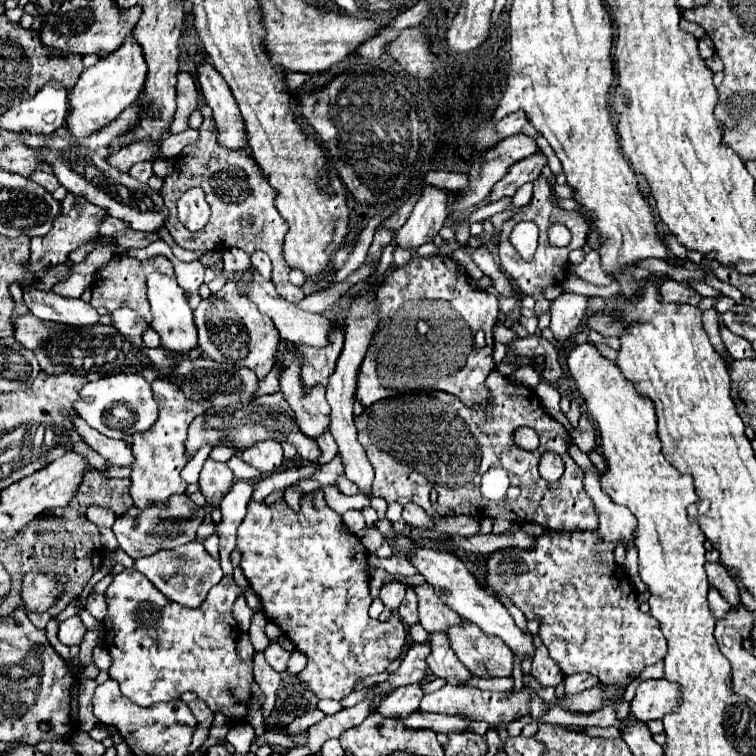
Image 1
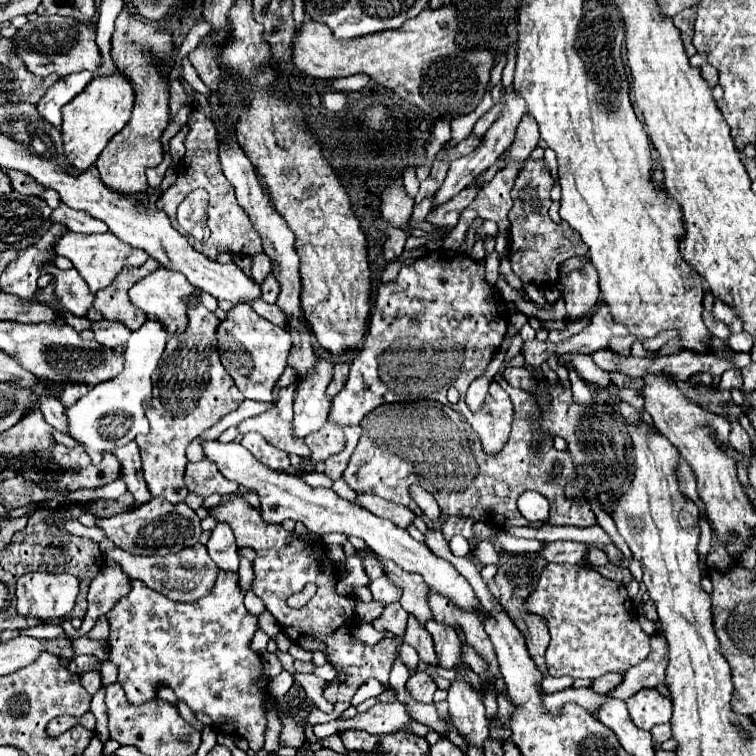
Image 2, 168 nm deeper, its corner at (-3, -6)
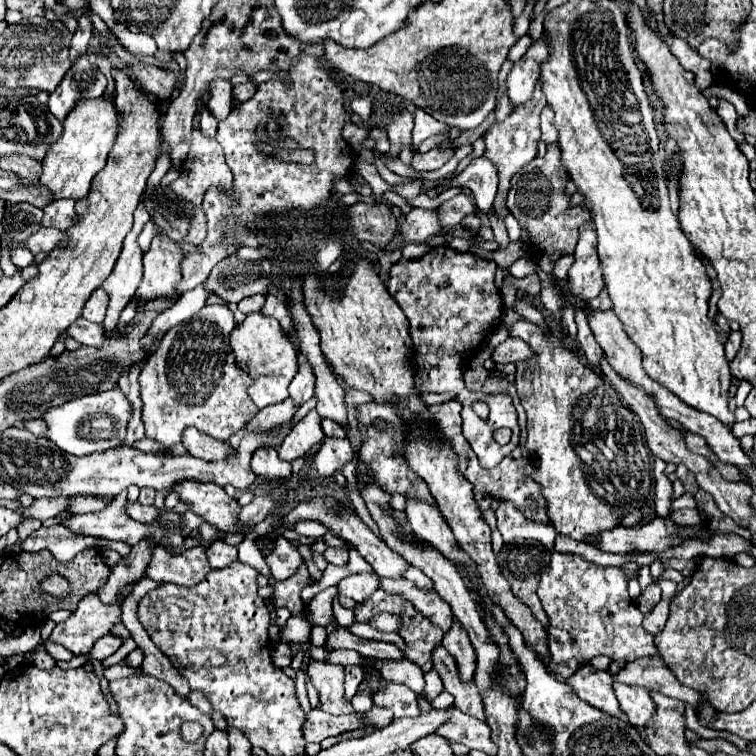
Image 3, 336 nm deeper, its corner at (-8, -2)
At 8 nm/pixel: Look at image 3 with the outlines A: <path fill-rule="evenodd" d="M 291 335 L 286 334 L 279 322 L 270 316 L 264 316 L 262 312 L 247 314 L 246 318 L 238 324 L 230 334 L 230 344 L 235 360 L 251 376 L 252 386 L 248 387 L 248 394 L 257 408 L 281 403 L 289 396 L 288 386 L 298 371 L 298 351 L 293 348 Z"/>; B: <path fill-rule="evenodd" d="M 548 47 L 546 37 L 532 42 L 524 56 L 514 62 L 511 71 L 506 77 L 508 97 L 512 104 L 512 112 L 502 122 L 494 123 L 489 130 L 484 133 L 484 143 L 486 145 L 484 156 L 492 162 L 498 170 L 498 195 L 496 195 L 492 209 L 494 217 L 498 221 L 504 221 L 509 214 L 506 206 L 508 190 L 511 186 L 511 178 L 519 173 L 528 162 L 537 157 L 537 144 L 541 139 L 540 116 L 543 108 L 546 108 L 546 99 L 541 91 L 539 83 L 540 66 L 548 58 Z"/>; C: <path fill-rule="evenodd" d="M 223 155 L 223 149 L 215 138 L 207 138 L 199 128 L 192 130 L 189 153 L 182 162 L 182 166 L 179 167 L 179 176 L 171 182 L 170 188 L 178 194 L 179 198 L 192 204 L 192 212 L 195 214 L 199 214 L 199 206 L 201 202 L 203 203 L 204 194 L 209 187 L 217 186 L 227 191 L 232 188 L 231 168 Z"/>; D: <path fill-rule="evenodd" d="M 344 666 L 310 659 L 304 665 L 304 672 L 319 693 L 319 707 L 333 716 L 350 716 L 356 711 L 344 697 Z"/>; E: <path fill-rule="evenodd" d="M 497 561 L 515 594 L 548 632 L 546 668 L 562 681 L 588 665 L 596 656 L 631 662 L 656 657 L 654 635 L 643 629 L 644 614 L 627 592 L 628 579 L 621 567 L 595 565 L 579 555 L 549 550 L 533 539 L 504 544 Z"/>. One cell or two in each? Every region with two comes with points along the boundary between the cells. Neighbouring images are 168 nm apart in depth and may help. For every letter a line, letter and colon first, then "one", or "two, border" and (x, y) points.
A: one
B: two, border (538, 83), (534, 86), (531, 98), (512, 109)
C: one
D: one
E: two, border (552, 551), (550, 561), (539, 575), (536, 588), (536, 595), (548, 618), (546, 629)

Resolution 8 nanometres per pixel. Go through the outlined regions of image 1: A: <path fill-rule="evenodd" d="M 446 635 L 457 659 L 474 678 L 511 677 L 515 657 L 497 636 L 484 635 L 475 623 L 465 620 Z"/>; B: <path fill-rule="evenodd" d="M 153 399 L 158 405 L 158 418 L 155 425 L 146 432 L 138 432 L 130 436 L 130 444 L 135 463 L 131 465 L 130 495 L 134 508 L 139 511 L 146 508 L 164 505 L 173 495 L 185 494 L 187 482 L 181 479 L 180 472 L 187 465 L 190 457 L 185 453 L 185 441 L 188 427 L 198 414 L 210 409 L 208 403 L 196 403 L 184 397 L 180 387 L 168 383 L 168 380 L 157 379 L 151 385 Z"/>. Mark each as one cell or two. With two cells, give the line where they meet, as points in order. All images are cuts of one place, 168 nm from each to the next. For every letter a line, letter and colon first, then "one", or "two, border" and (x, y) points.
A: one
B: one

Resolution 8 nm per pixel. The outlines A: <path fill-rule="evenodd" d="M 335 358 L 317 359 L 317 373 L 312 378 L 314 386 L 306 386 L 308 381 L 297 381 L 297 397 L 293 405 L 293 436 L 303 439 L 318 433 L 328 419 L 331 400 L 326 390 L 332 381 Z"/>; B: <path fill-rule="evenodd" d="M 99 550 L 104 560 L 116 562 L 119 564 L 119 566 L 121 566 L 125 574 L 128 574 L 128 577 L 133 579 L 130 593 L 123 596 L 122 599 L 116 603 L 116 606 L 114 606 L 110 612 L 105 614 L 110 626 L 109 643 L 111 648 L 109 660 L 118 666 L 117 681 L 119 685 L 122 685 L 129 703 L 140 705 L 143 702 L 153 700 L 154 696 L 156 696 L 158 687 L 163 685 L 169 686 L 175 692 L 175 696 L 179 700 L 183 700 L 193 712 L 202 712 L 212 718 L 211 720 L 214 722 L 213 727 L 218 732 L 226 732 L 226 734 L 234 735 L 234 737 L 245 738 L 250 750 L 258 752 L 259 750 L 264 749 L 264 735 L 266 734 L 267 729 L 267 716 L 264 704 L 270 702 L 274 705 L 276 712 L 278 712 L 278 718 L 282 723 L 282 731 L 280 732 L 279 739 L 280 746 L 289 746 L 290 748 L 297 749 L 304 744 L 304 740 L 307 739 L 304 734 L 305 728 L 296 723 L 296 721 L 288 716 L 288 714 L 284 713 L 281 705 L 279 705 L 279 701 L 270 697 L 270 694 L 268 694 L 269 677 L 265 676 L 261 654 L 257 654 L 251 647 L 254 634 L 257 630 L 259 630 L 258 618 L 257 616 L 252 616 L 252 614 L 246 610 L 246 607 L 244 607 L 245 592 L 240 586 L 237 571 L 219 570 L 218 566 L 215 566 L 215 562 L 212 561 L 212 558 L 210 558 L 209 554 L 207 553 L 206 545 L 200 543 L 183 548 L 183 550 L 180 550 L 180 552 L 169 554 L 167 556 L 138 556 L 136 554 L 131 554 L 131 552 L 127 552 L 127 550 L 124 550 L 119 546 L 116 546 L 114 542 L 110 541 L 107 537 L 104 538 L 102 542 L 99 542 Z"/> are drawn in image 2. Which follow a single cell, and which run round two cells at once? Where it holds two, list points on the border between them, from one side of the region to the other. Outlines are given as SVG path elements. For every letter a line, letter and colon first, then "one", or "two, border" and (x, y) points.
A: one
B: two, border (219, 570), (209, 590), (194, 601), (175, 601), (142, 581), (133, 580)

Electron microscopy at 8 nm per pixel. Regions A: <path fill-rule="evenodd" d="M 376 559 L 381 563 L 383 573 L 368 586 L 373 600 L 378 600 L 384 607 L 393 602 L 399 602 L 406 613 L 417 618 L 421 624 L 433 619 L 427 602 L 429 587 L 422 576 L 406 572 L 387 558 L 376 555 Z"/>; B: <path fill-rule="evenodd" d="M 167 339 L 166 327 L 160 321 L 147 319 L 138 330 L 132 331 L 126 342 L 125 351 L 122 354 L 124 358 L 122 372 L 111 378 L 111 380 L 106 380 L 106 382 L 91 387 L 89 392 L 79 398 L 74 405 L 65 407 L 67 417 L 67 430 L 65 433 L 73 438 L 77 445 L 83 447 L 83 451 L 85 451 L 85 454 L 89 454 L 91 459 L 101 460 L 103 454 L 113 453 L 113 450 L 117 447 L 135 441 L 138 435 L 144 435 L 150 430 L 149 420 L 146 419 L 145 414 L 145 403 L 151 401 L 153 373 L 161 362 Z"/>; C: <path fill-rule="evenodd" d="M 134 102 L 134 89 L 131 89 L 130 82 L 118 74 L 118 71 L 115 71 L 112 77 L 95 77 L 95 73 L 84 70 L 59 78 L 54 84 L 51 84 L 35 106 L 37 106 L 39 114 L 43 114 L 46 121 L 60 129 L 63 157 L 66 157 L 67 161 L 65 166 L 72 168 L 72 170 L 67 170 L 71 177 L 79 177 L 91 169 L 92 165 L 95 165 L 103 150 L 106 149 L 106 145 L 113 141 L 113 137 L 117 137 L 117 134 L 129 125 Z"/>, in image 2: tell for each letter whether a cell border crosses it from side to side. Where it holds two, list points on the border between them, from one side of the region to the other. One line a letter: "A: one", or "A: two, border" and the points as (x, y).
A: two, border (382, 574), (401, 590), (402, 593), (398, 599), (399, 601)
B: one
C: two, border (95, 77), (60, 110), (62, 121), (59, 128)

